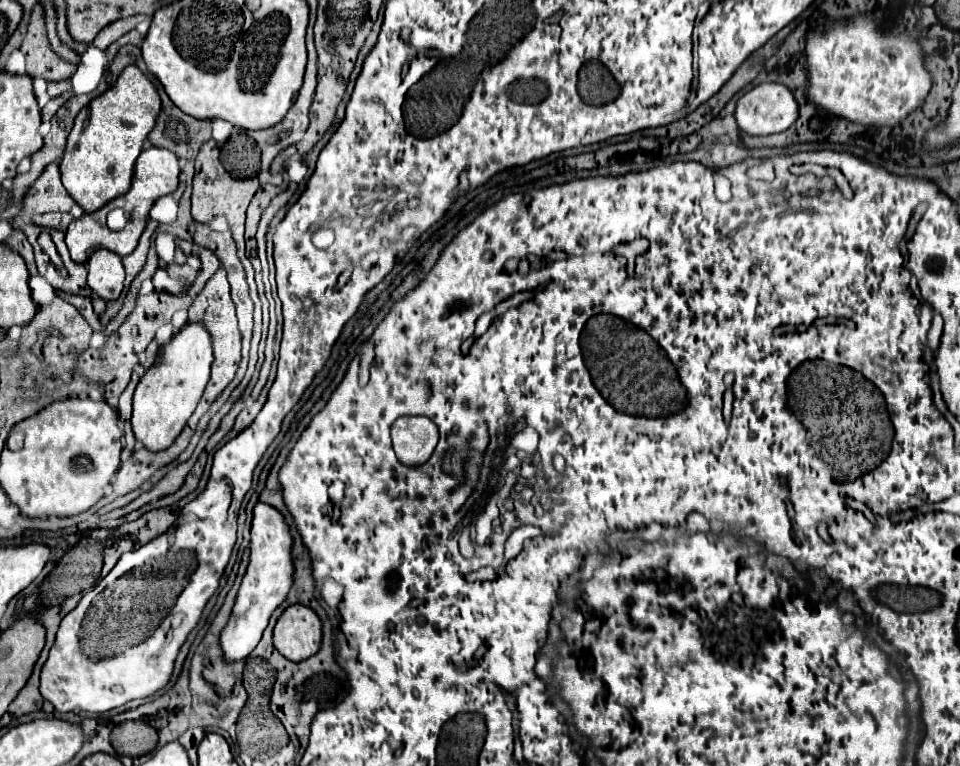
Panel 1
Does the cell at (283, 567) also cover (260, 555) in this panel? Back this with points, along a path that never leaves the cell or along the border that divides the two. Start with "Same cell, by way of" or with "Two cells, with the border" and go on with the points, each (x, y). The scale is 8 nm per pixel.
Same cell, by way of (277, 568)

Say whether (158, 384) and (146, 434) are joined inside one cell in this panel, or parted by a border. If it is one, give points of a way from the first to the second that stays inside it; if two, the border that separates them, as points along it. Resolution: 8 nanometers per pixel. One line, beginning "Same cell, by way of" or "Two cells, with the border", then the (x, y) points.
Same cell, by way of (145, 409)

